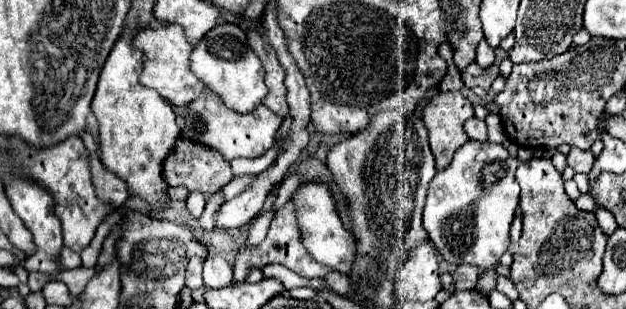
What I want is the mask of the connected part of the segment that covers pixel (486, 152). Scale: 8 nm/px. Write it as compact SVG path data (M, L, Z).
M468 141L454 153L452 163L444 169L438 171L434 181L430 183L428 189L428 199L426 199L426 209L424 209L424 229L428 231L430 241L436 245L438 253L454 263L468 263L476 265L482 271L494 267L500 257L508 251L510 247L510 225L514 219L514 211L518 207L518 195L520 187L514 179L514 171L518 167L518 161L508 155L504 145L500 143L490 143L490 141Z

